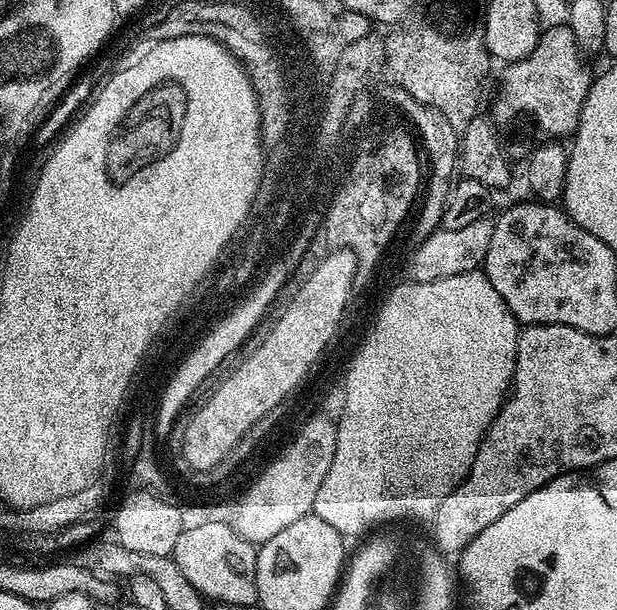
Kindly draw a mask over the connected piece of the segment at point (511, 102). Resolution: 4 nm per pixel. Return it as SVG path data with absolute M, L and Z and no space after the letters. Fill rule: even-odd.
M565 23L543 28L538 45L526 57L509 62L498 81L492 120L503 134L518 133L522 141L557 142L578 130L580 111L590 90L592 73L586 70L587 58Z

